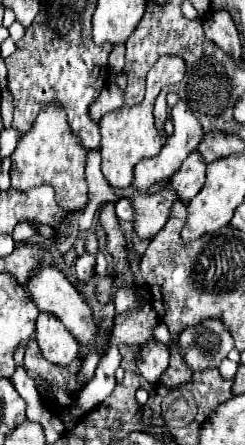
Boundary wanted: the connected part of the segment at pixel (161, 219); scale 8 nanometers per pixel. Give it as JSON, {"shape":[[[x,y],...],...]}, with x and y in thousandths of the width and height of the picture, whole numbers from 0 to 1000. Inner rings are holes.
{"shape":[[[657,422],[633,436],[543,436],[527,445],[567,463],[567,490],[543,503],[576,535],[624,535],[690,494],[698,463],[731,454],[722,431],[690,422]]]}

